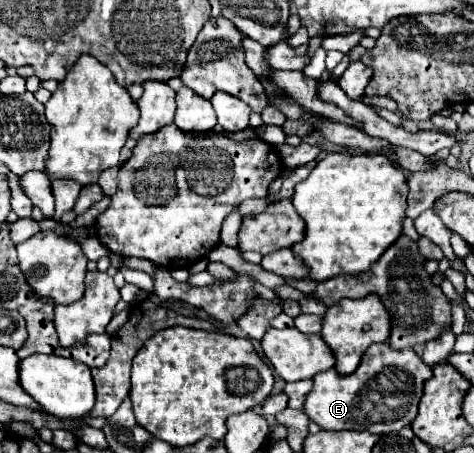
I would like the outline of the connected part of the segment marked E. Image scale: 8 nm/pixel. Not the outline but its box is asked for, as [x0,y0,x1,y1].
[305,342,431,434]

